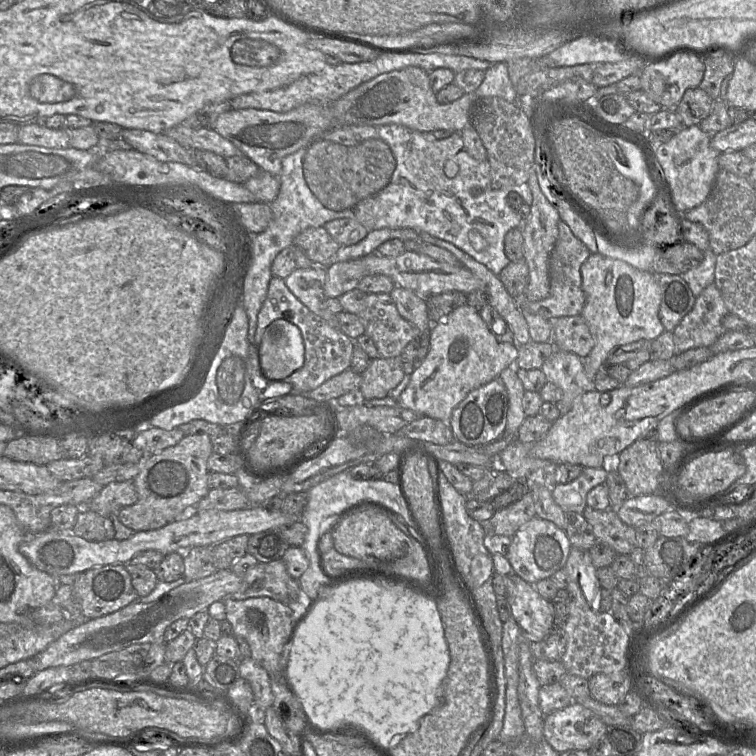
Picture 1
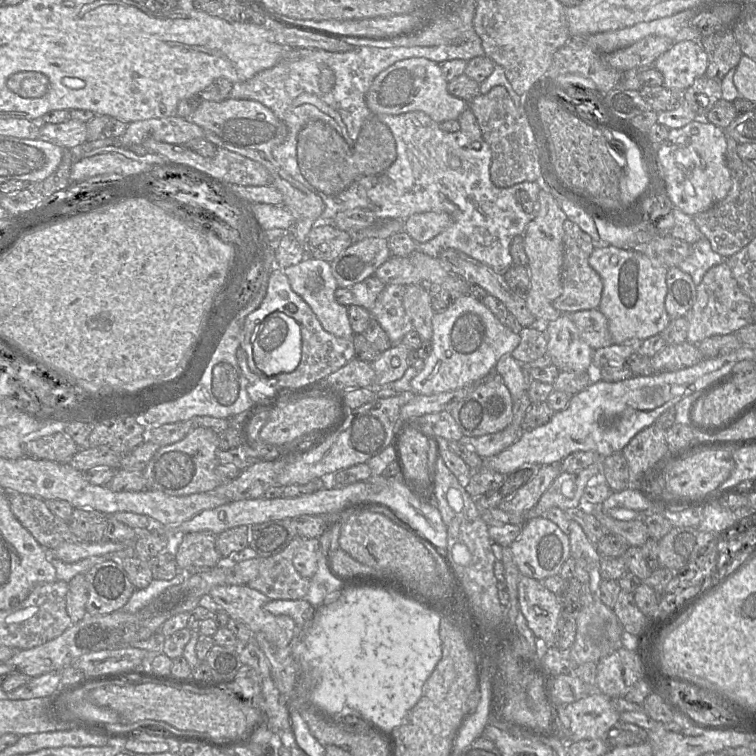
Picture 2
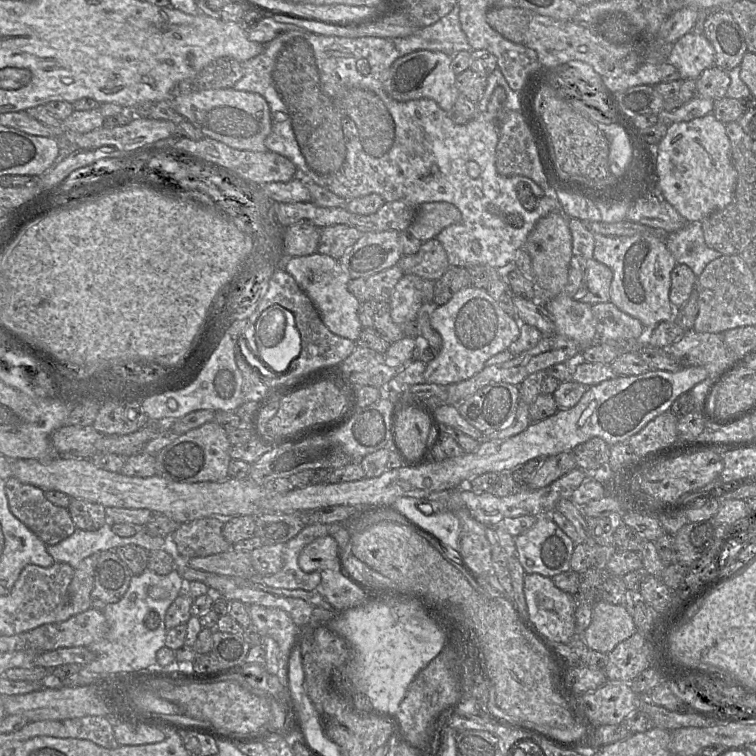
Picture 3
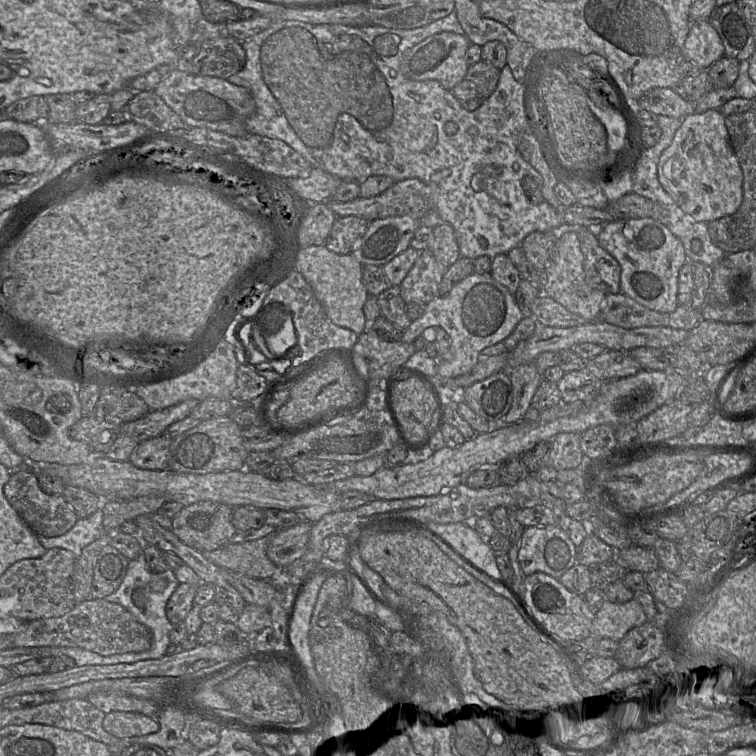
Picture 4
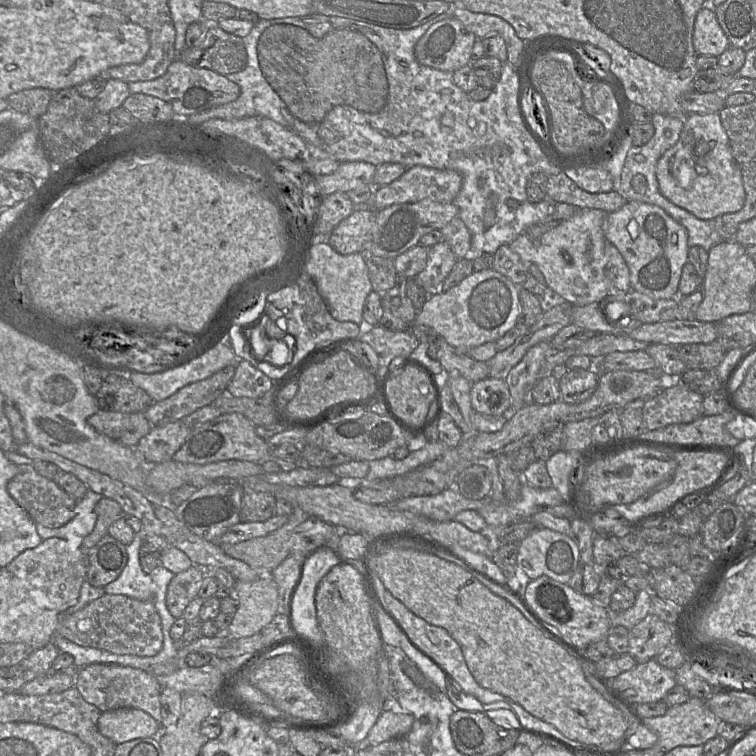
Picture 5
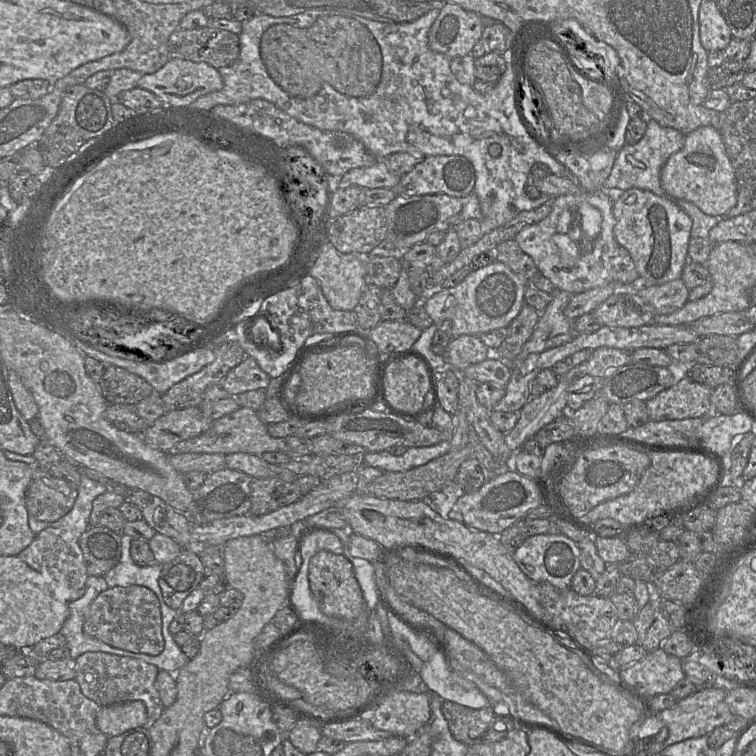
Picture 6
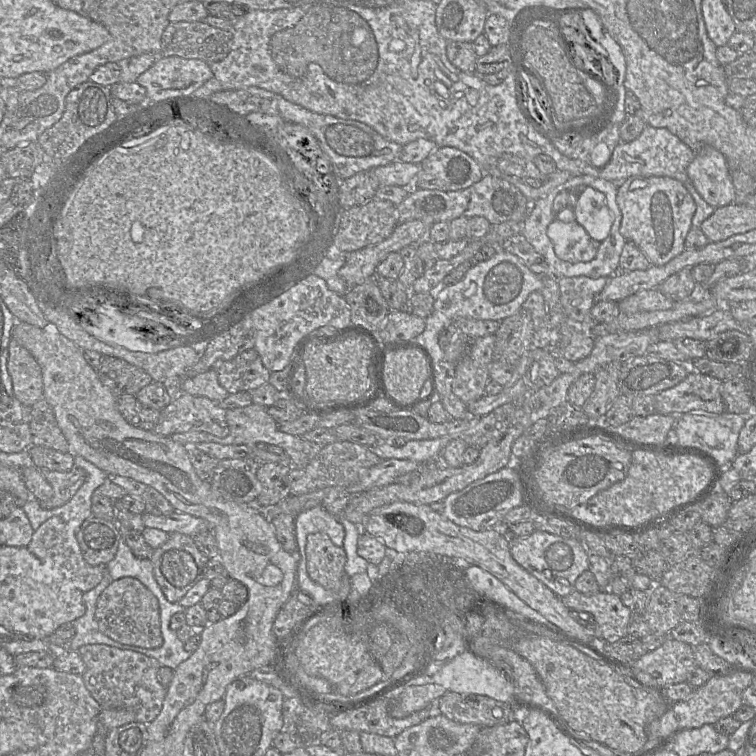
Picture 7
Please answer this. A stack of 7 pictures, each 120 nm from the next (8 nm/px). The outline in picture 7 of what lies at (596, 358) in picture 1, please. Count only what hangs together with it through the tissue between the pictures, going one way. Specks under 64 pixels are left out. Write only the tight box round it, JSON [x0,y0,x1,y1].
[615,177,696,266]

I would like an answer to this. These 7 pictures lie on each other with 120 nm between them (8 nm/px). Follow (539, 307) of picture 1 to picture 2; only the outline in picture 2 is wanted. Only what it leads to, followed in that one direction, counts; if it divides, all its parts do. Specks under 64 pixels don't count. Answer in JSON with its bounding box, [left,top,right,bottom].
[553,220,603,314]

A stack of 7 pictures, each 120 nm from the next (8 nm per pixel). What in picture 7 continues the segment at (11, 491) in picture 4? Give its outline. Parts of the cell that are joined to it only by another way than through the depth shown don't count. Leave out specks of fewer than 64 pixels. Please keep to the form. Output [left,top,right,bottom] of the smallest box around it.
[39,466,87,509]

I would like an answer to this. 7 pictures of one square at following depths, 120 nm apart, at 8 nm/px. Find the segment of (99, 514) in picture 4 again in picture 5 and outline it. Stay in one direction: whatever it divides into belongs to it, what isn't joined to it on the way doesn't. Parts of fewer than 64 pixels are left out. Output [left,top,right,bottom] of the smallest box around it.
[36,489,103,547]

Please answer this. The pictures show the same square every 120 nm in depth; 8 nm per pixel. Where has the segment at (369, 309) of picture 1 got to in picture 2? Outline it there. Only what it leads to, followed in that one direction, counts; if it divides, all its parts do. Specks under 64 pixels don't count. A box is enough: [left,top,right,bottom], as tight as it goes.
[370,284,414,345]

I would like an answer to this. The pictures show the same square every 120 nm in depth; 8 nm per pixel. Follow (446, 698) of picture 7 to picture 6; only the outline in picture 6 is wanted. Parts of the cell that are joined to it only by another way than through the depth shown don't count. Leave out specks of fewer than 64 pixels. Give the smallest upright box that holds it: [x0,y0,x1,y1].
[442,700,518,746]

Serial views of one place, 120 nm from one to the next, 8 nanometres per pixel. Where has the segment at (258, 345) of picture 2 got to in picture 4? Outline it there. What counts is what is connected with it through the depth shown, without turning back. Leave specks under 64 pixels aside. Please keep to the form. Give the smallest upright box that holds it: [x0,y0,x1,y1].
[241,302,297,363]

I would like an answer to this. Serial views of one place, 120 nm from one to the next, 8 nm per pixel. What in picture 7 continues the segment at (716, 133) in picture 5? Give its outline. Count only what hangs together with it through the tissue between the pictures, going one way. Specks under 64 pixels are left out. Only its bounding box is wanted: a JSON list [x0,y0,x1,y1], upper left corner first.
[686,146,736,208]

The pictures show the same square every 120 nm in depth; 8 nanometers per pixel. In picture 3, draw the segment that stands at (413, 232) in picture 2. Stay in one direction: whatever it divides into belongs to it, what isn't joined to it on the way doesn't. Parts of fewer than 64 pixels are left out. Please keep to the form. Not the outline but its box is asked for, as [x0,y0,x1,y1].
[408,202,462,243]

